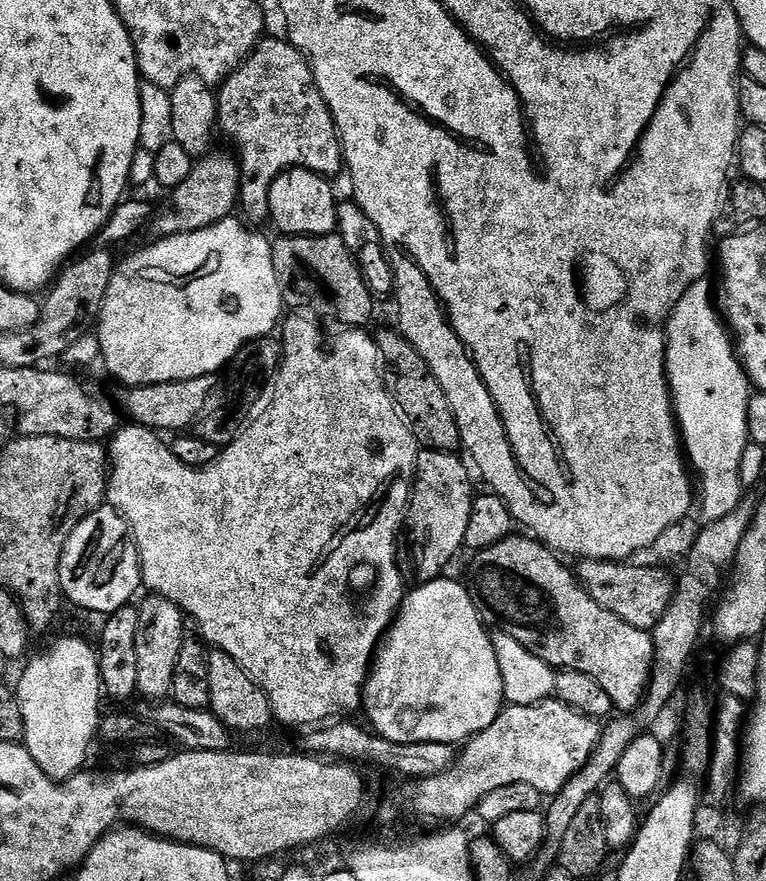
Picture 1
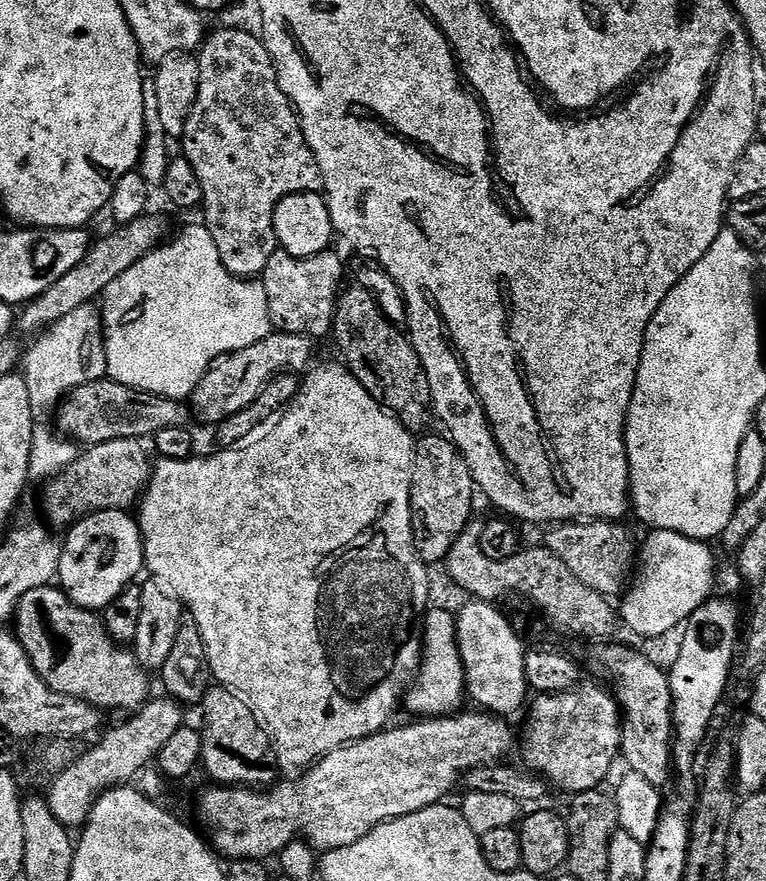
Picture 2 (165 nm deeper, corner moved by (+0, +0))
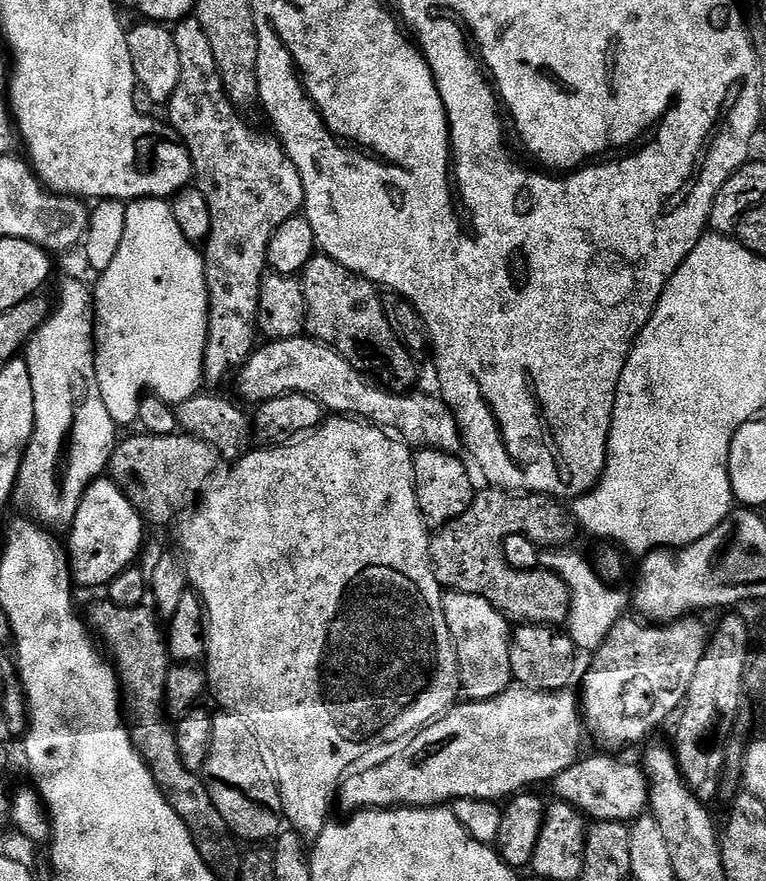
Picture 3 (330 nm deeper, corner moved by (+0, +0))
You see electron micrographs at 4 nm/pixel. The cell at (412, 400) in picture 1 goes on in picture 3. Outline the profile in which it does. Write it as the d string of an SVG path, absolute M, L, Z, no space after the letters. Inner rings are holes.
M323 254L313 256L298 279L304 291L304 327L309 337L335 348L360 375L375 378L387 391L404 394L415 385L416 368L407 350L396 341L373 285Z

